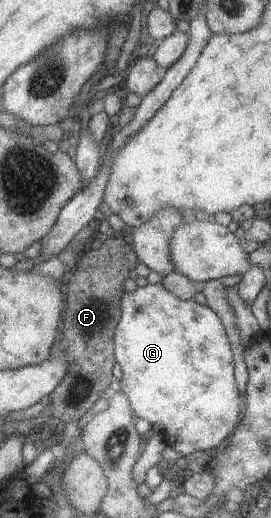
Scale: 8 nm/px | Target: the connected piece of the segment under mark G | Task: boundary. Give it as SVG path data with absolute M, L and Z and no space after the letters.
M146 284L144 287L137 287L132 293L124 293L122 295L122 319L118 324L115 333L115 355L117 356L117 363L120 365L123 376L120 382L121 391L123 391L130 399L133 410L141 419L147 419L149 422L160 423L164 429L163 437L165 443L176 453L180 453L182 457L186 455L194 456L194 452L204 453L208 449L220 445L222 441L234 427L237 425L238 416L238 389L234 376L232 375L233 363L232 352L228 343L228 337L224 333L224 327L220 323L220 319L208 309L208 306L198 305L194 300L182 301L177 296L172 295L170 291L166 291L162 284L152 285Z

